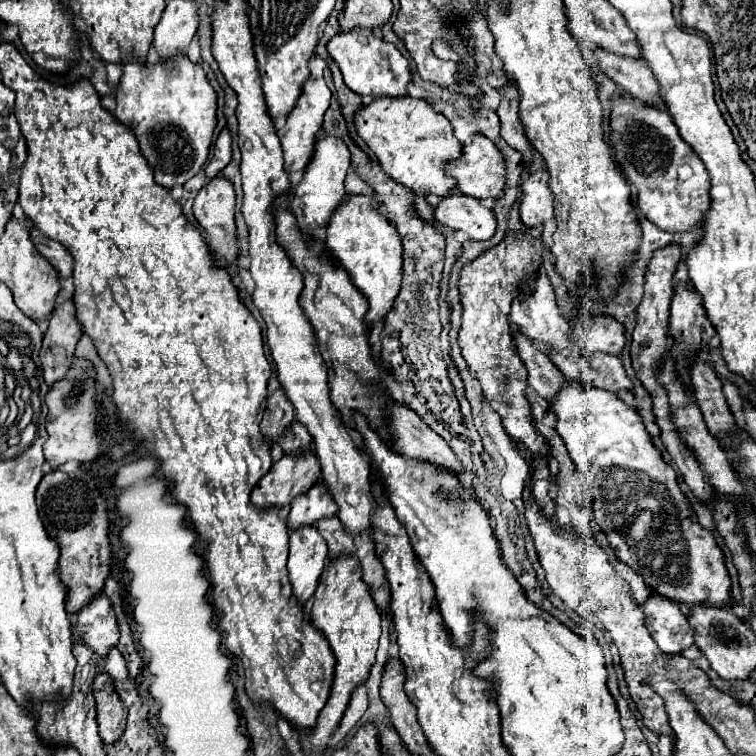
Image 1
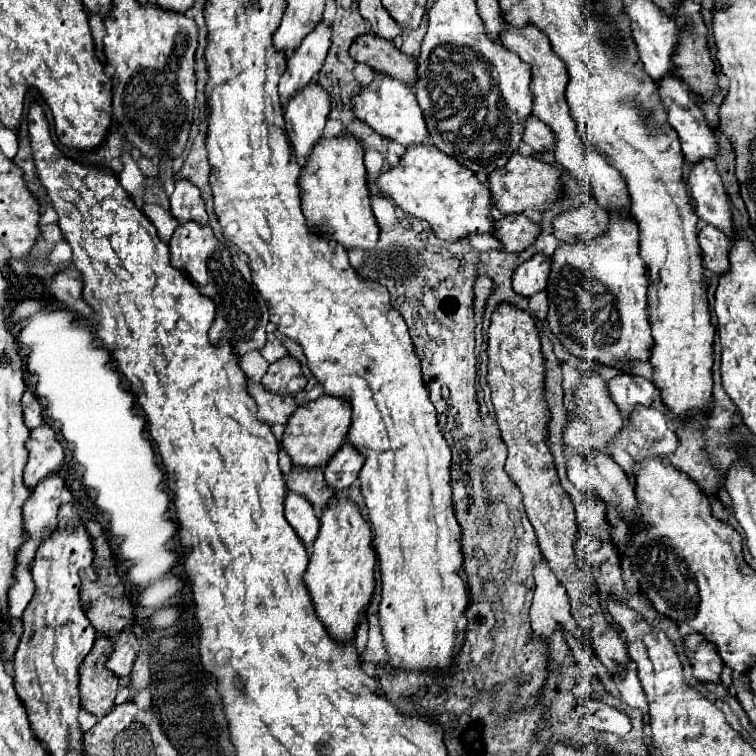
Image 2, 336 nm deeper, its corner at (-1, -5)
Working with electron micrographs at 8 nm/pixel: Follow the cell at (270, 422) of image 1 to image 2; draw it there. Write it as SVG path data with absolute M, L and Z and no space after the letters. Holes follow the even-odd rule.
M287 355L285 359L279 359L279 361L269 365L269 369L263 375L261 383L271 393L297 395L299 391L305 389L307 379L301 373L299 361L295 361L291 355Z

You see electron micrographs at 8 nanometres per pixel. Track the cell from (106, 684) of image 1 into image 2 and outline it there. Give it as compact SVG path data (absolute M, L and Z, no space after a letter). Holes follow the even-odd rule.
M99 635L93 649L81 663L81 707L93 715L107 715L115 705L119 677L105 667L113 653L113 641Z

